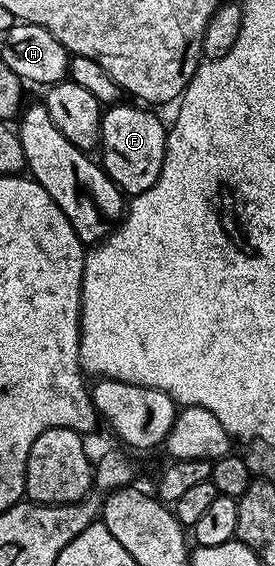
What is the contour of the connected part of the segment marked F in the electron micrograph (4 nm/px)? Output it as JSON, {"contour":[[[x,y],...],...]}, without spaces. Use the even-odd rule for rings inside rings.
{"contour":[[[124,102],[109,106],[100,116],[98,159],[108,178],[113,179],[125,196],[131,197],[146,193],[158,181],[166,157],[169,128],[152,112],[155,110]]]}

